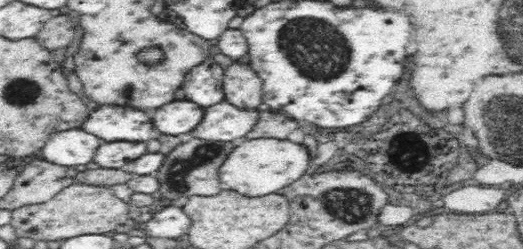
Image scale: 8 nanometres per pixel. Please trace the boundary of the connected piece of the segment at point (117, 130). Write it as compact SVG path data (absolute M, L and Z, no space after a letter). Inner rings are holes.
M101 104L85 120L83 130L107 142L113 142L113 140L145 142L145 140L151 140L153 122L143 110L129 108L129 106L103 106Z

